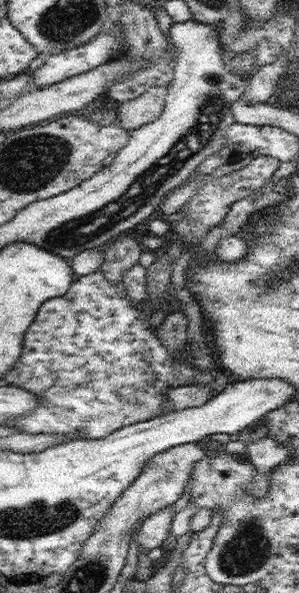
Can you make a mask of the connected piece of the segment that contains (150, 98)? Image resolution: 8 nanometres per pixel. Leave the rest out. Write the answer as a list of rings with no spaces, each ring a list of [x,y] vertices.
[[[154,86],[140,97],[120,102],[116,109],[116,124],[131,132],[142,125],[156,121],[160,117],[166,94],[168,86]]]

